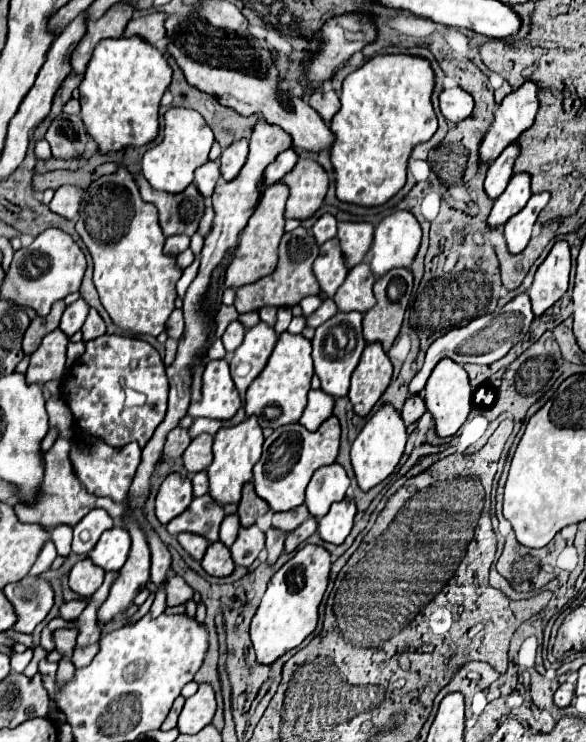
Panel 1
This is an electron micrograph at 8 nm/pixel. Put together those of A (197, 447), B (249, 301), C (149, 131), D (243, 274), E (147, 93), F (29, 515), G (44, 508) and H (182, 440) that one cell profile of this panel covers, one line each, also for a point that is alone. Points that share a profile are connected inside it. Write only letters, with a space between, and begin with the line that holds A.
A
B
C E
D
F G
H

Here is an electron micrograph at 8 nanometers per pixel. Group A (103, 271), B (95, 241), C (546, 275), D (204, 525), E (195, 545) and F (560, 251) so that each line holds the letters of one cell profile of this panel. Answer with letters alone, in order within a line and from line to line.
A B
C F
D
E

